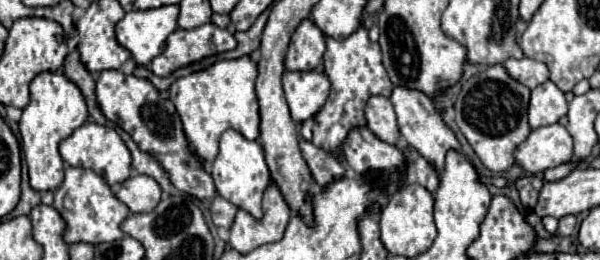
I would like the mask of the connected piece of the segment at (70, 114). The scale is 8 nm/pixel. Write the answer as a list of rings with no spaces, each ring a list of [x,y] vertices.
[[[40,73],[30,83],[30,103],[20,119],[20,135],[22,147],[28,163],[30,185],[36,191],[54,191],[64,179],[62,157],[58,153],[60,141],[70,137],[74,129],[78,129],[88,119],[86,99],[74,81],[70,81],[64,73]]]

